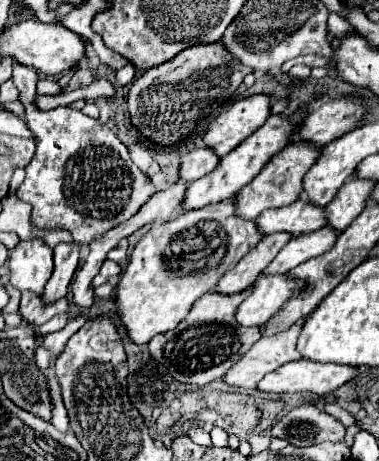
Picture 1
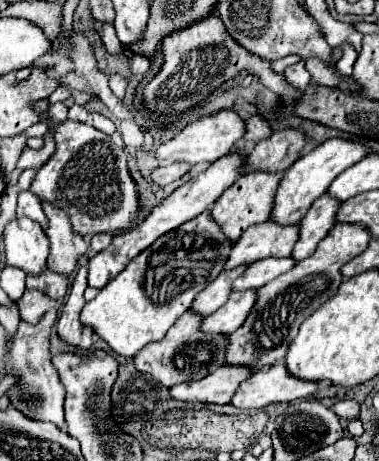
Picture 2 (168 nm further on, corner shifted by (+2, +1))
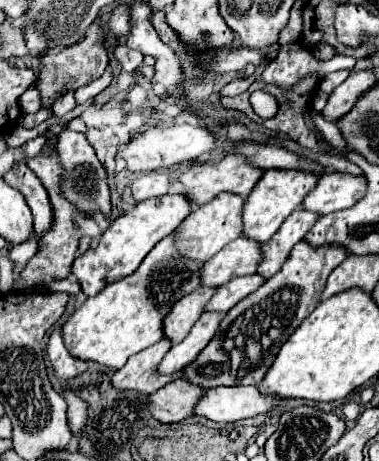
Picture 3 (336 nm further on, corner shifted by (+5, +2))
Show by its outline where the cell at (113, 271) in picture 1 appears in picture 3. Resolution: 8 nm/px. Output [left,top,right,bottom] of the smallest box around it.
[71,194,191,298]

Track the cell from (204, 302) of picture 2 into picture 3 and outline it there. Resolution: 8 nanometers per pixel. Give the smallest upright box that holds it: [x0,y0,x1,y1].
[163,288,215,346]

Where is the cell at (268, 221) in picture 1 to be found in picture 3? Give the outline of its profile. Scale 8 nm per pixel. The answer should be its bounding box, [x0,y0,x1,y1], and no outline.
[201,238,257,288]

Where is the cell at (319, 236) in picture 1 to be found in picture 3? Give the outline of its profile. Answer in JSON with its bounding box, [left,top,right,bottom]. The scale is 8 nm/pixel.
[205,274,265,312]

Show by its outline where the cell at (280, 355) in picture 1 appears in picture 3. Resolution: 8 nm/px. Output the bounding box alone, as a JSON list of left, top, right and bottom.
[149,378,205,424]

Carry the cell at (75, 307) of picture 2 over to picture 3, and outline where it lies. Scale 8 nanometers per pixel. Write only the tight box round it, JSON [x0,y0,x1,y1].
[47,326,87,382]

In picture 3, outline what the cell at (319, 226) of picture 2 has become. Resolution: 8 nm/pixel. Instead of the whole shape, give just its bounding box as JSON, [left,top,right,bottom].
[257,210,317,280]

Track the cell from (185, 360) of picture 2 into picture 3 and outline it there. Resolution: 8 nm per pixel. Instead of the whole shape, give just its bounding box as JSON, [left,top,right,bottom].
[111,338,183,396]

